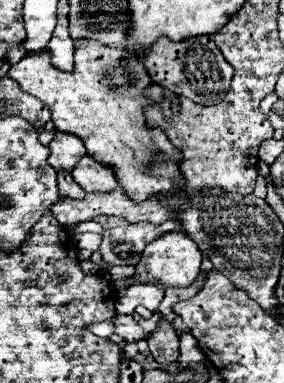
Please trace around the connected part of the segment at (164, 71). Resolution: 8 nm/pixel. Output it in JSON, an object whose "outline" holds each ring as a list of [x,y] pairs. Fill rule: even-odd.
{"outline":[[[165,36],[143,52],[143,64],[153,82],[171,90],[173,94],[185,96],[197,104],[217,104],[229,90],[233,68],[215,46],[213,36],[193,36],[191,40],[173,42]]]}

